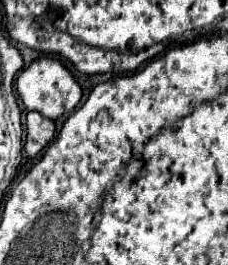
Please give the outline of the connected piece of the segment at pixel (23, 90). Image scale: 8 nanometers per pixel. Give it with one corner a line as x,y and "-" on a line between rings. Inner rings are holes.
46,55
38,57
30,67
26,67
18,73
16,87
18,87
18,95
24,103
24,107
28,111
38,111
40,115
50,117
50,119
58,119
60,115
70,113
82,97
82,89
76,83
74,75
58,59
46,57

